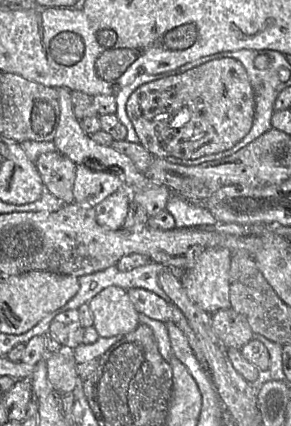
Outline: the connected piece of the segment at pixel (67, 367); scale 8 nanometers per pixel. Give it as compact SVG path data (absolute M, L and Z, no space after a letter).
M62 346L54 354L47 354L47 378L57 393L73 392L80 378L76 370L74 349Z

